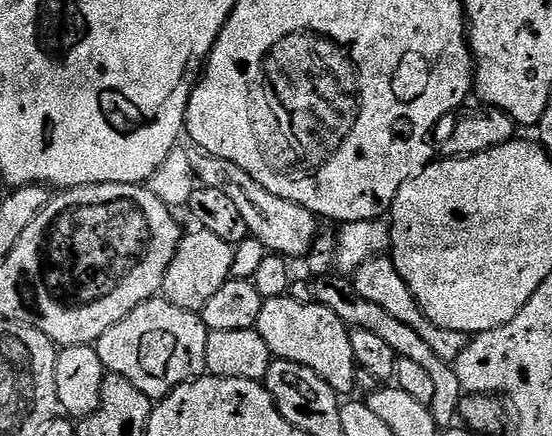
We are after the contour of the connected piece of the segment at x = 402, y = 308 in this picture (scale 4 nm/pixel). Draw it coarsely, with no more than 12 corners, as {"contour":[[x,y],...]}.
{"contour":[[389,256],[356,269],[358,295],[455,364],[471,336],[427,319]]}

